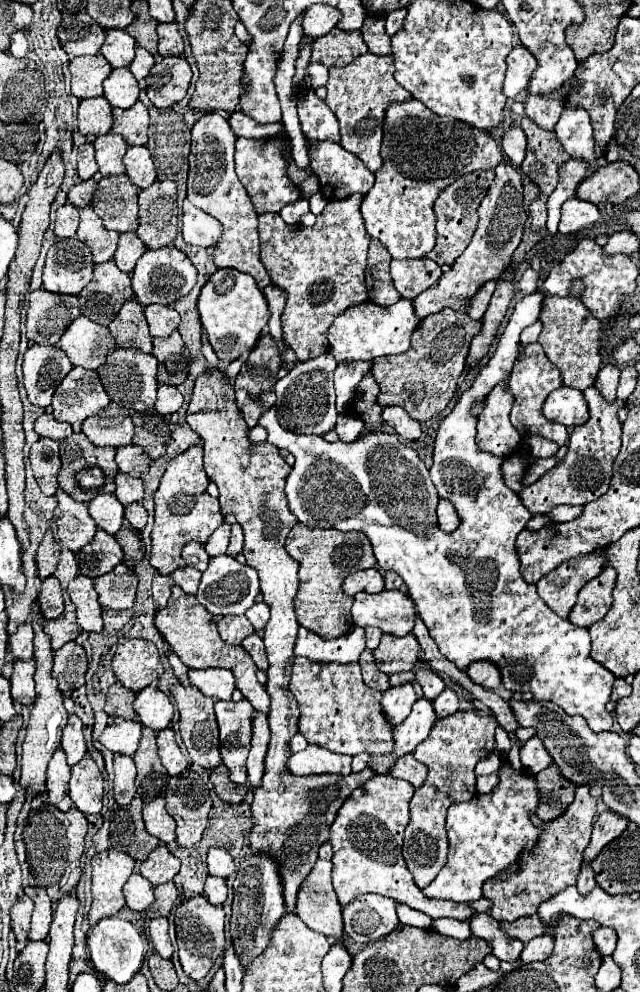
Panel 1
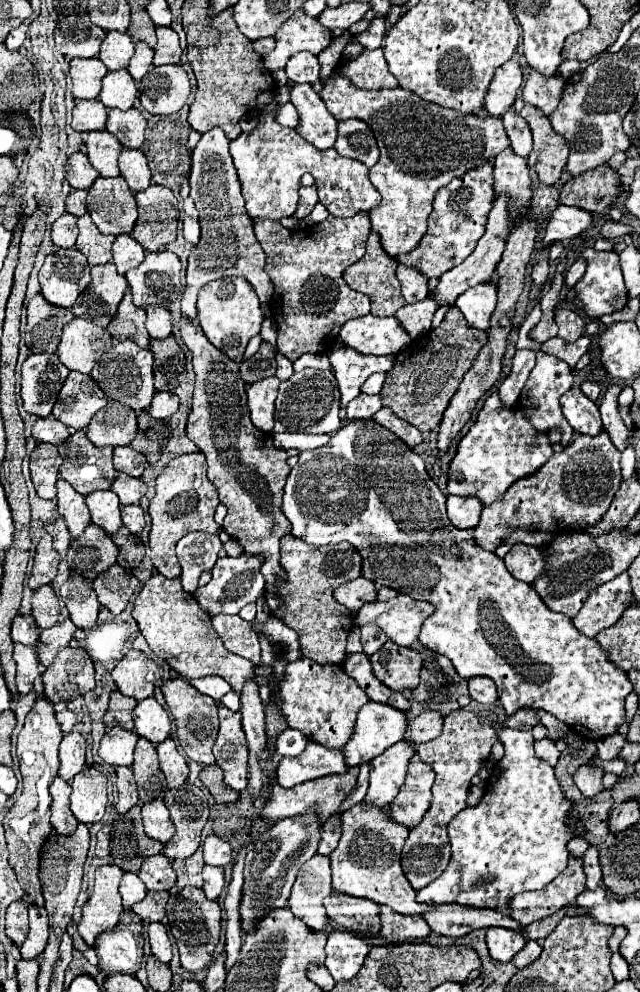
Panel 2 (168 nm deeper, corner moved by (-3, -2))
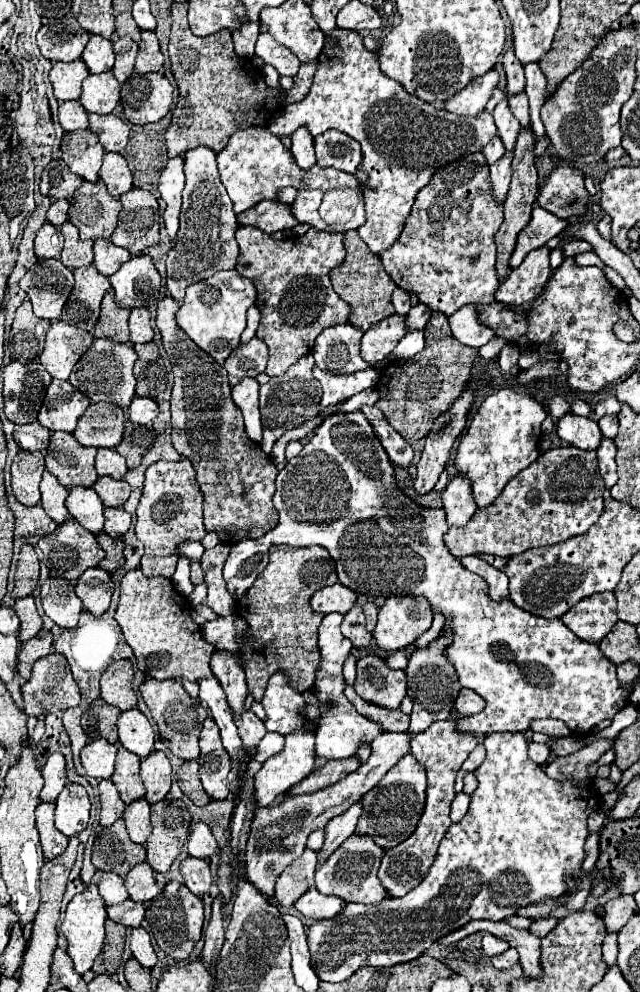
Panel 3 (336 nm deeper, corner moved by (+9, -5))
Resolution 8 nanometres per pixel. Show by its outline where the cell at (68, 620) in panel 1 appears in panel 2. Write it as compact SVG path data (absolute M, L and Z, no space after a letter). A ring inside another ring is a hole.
M69 618L63 622L57 622L53 628L43 630L39 634L39 644L37 644L39 662L43 666L49 666L55 660L55 654L59 652L59 648L69 644L75 630L77 630L77 626Z

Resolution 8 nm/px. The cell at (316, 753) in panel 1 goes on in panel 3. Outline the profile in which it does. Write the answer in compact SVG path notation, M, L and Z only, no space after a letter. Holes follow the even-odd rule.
M305 729L295 731L291 735L287 735L285 739L285 749L281 753L277 753L275 757L267 759L267 763L263 763L263 767L255 773L255 797L257 803L261 807L267 807L277 795L287 793L293 785L297 785L299 781L303 781L305 777L309 777L315 769L315 733L309 733Z

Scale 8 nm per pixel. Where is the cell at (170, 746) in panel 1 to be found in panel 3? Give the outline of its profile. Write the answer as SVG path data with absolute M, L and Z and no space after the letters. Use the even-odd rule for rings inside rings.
M153 751L141 761L141 779L145 783L145 799L149 803L157 803L165 799L171 787L171 761L163 751Z

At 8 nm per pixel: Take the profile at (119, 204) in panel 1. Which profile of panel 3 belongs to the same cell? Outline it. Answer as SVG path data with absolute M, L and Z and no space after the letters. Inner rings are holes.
M83 181L69 203L69 221L77 225L81 239L109 239L113 235L121 205L107 193L103 181Z

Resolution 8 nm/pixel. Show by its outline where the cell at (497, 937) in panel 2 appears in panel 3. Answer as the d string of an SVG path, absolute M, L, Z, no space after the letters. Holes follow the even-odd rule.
M485 933L485 937L483 937L483 953L485 953L485 955L495 957L495 955L505 953L507 949L509 949L507 941L503 941L503 939L499 939L499 937L491 935L491 933Z

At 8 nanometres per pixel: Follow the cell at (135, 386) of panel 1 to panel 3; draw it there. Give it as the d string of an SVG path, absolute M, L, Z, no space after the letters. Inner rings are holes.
M95 339L95 343L87 349L87 353L75 365L69 377L69 383L77 387L81 393L85 393L93 403L107 401L107 403L119 405L121 409L129 409L135 397L135 377L133 377L135 361L137 361L137 353L133 345L115 343L111 339Z

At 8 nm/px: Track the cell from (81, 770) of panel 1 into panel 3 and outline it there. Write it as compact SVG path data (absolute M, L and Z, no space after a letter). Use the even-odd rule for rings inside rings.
M67 783L57 797L55 809L55 827L67 837L77 835L89 823L89 795L87 789L79 783Z

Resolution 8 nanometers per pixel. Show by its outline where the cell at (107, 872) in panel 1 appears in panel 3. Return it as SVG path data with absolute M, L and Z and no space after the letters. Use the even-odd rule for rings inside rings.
M89 885L83 893L75 895L65 911L65 919L61 923L61 931L67 937L67 955L73 959L75 963L75 971L77 973L85 973L91 969L95 957L99 955L101 947L103 947L103 937L105 937L105 929L103 923L107 919L107 905L103 901L103 897L99 897L99 889L97 885Z

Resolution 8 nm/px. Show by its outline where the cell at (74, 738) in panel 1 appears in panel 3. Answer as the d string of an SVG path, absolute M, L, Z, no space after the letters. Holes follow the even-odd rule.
M61 751L47 757L47 763L43 765L43 777L45 777L45 787L41 791L41 799L43 801L55 801L59 791L67 785L65 757Z

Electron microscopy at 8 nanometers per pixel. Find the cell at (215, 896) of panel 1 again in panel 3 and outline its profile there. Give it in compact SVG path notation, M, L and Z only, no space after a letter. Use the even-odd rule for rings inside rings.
M187 857L185 861L181 861L181 875L185 879L185 885L191 889L191 893L199 897L203 897L213 883L209 863L205 859Z

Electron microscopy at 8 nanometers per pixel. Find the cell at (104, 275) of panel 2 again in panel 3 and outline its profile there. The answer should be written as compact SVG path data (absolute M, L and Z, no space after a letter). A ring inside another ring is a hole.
M93 265L79 267L73 271L73 275L75 287L63 307L61 321L91 333L99 317L101 299L111 289L111 285L109 279L101 275Z

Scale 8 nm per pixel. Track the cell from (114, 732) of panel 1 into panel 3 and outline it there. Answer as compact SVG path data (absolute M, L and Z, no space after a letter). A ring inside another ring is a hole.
M103 737L87 743L81 749L81 763L87 775L95 779L111 779L115 771L115 757L117 757L117 745L109 743Z

